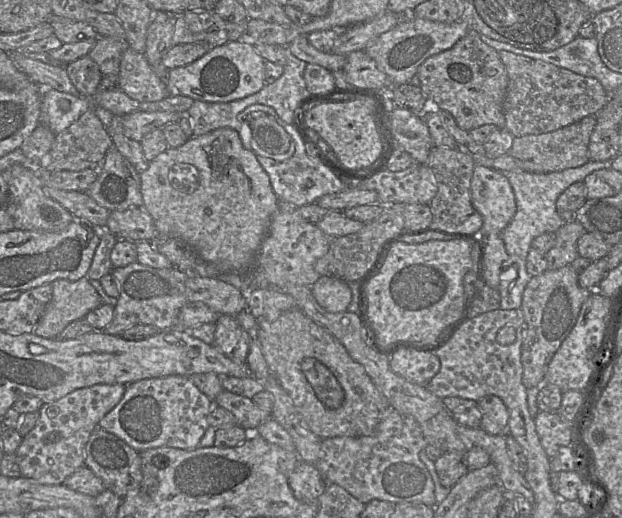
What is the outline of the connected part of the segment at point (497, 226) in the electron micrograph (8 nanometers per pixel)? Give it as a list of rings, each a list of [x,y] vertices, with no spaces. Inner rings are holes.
[[[477,164],[473,169],[470,192],[472,205],[483,219],[481,230],[475,235],[485,250],[484,238],[489,234],[501,234],[514,217],[514,192],[502,172]]]

